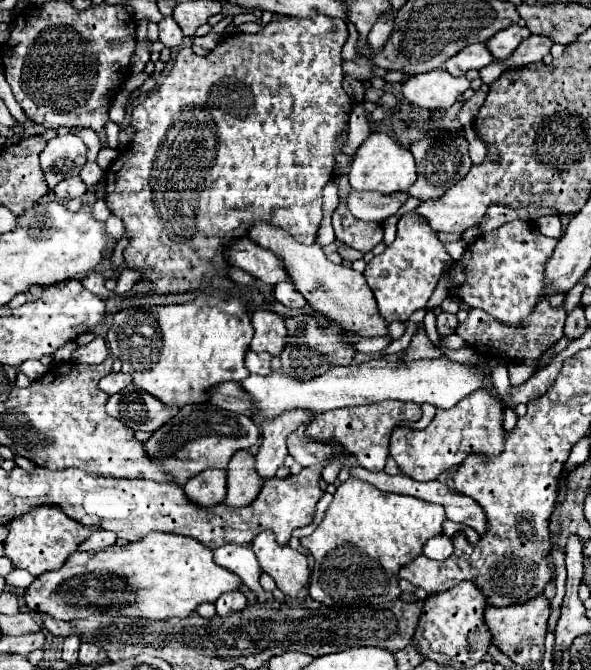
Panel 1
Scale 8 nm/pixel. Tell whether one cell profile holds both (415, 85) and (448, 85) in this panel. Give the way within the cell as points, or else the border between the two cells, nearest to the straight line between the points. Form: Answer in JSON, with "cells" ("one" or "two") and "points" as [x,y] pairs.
{"cells":"one","points":[[432,80]]}

